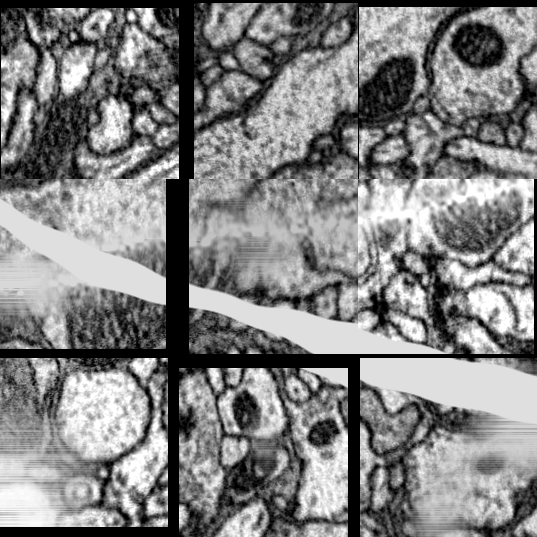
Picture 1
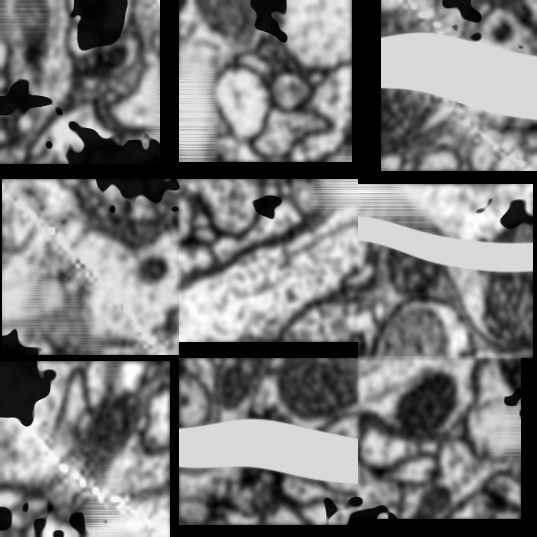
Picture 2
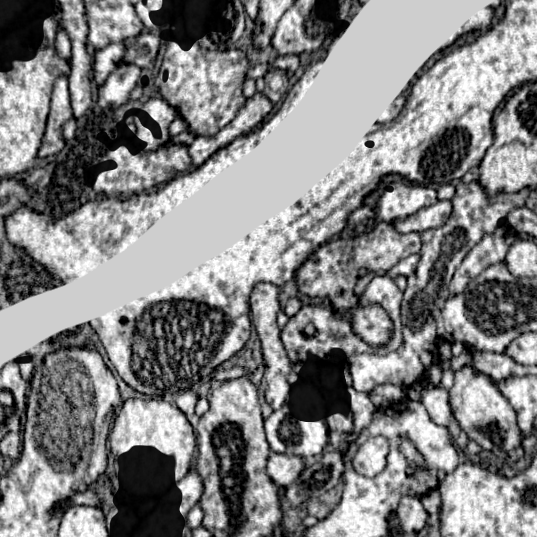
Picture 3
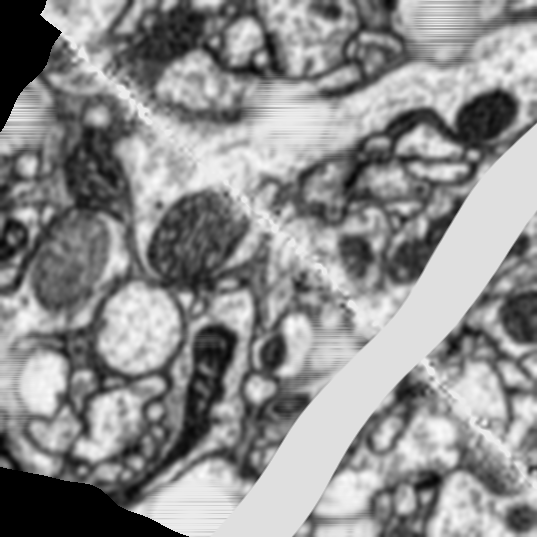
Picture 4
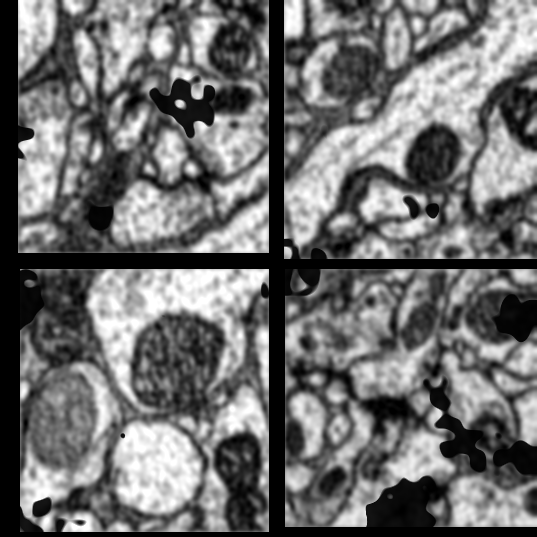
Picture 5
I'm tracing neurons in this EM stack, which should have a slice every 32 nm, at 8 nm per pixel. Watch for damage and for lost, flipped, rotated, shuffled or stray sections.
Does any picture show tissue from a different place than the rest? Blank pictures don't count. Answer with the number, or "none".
none

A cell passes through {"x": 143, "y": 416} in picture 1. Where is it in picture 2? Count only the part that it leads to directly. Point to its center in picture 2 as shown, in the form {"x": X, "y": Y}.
{"x": 322, "y": 24}

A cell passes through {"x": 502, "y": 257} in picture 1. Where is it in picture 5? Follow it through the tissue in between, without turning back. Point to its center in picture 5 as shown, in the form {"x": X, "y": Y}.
{"x": 530, "y": 359}

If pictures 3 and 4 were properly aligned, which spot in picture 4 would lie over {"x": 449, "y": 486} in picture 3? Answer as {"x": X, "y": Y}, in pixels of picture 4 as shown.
{"x": 446, "y": 487}

